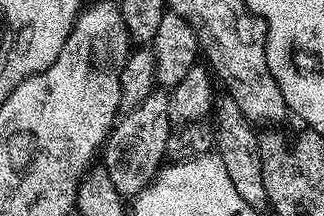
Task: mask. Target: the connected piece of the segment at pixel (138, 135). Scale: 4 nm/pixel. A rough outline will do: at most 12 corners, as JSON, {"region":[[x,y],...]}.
{"region":[[154,91],[109,130],[103,164],[122,198],[166,160],[175,122]]}

